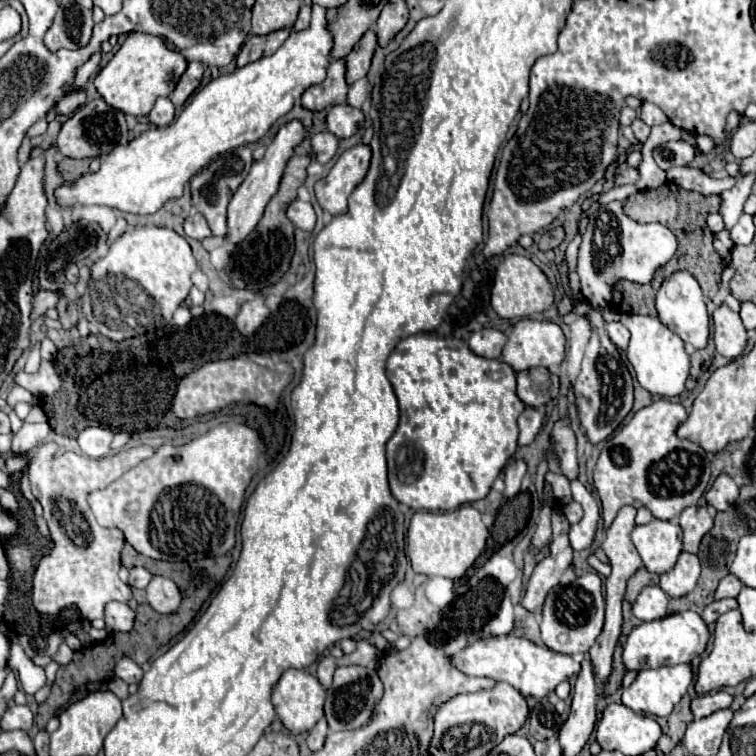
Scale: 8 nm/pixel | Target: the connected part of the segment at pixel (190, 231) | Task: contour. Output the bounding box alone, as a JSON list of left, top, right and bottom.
[185,213,211,241]

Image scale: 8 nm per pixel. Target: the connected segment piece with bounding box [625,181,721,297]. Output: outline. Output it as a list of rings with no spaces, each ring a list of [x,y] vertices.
[[[665,183],[659,189],[651,189],[651,191],[637,191],[631,197],[627,197],[625,201],[625,215],[631,217],[637,223],[661,223],[667,225],[677,241],[679,241],[679,259],[681,259],[681,267],[685,265],[685,269],[689,269],[695,279],[699,281],[703,293],[707,297],[715,297],[715,293],[719,291],[717,287],[717,279],[719,279],[719,271],[721,271],[721,259],[717,257],[715,249],[713,249],[713,233],[711,229],[705,225],[705,215],[711,211],[719,209],[719,197],[703,197],[695,191],[685,191],[681,187],[677,187],[675,183]]]

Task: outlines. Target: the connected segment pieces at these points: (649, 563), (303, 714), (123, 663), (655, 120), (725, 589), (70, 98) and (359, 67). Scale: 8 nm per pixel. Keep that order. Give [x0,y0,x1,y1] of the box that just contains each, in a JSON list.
[[631,519,683,575],[271,669,325,735],[115,657,143,683],[641,103,667,127],[715,575,741,601],[55,89,85,115],[345,29,377,85]]

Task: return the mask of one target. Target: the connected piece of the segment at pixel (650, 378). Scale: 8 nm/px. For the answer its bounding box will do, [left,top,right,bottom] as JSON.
[621,315,689,397]

